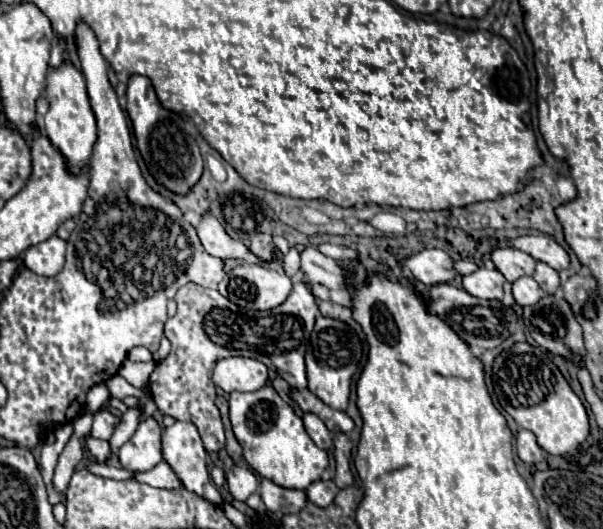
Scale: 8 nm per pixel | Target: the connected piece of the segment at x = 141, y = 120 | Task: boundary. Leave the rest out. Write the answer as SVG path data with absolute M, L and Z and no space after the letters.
M142 75L130 77L126 97L128 97L126 111L132 121L136 147L140 151L150 175L156 179L156 183L160 183L162 187L166 187L168 191L172 191L176 195L190 193L192 187L202 177L204 161L200 157L196 139L186 131L186 121L180 115L170 113L170 111L162 109L162 105L158 105L150 79L146 79Z

